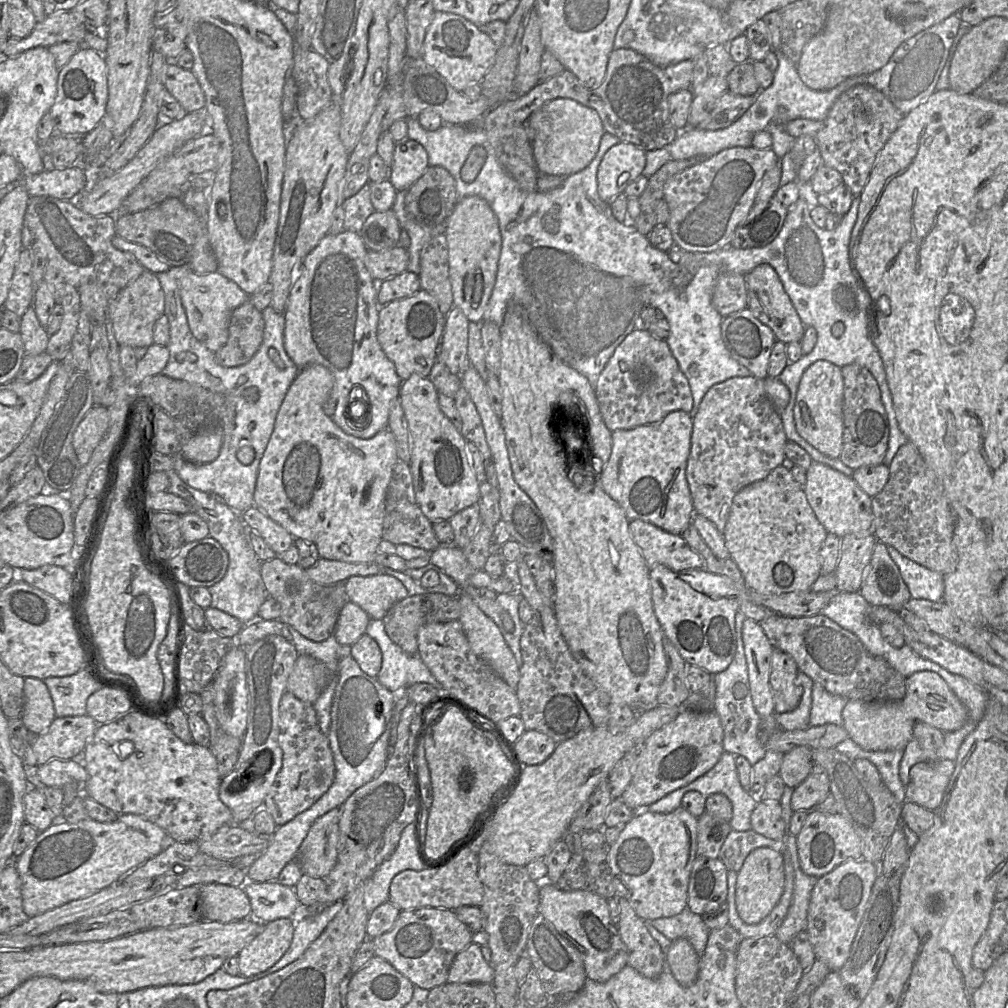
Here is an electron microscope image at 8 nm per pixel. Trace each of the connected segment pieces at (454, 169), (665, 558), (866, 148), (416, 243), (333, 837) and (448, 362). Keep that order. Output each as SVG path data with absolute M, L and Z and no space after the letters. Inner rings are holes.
M416 117L407 118L407 138L419 142L427 151L430 166L442 166L454 178L456 186L461 181L461 169L470 150L488 141L481 125L455 125L443 123L434 131L424 129Z
M640 519L630 520L629 529L650 569L659 564L675 571L703 568L701 556L680 534L670 533Z
M859 84L843 92L834 102L825 119L821 121L797 118L789 121L785 129L794 138L811 136L820 151L823 165L837 170L842 175L843 184L854 196L859 196L868 180L875 159L891 135L896 131L904 114L879 90L868 84Z
M406 191L397 192L392 210L399 221L401 229L406 230L410 237L407 271L414 272L418 275L420 271L420 252L423 246L440 233L445 233L446 235L446 224L442 224L441 226L431 226L414 220L405 209L405 194Z
M341 806L317 818L298 849L295 861L303 874L325 878L337 862Z
M453 306L446 316L437 357L453 374L461 375L467 366L469 322L457 306Z

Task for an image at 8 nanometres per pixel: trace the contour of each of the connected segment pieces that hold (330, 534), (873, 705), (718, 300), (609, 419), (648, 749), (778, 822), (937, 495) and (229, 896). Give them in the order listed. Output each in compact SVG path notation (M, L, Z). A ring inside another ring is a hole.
M314 364L300 369L291 383L284 400L279 408L275 425L267 447L258 467L258 476L254 490L254 505L263 511L269 518L281 525L293 538L301 538L316 545L320 558L343 561L347 563L372 563L382 540L382 528L385 516L386 495L391 480L392 471L399 461L396 450L396 441L392 432L386 428L373 437L362 439L345 433L325 413L324 404L329 398L334 378L332 373L323 365Z
M919 671L905 680L906 694L901 700L865 702L849 700L842 711L843 727L861 748L869 751L905 749L913 739L917 722L925 722L943 732L960 729L967 720L967 709L947 682L932 671Z
M721 273L714 286L712 304L722 317L746 308L745 276L738 273Z
M641 326L632 330L615 348L594 391L602 418L611 431L657 423L671 411L689 413L693 407L690 385L667 342Z
M683 708L677 718L652 733L639 749L630 784L621 801L631 810L650 806L673 791L704 775L720 759L724 730L715 710Z
M759 800L751 815L752 830L773 840L782 840L786 824L780 801Z
M907 442L897 451L889 465L888 481L882 491L872 498L871 507L873 534L878 542L894 547L903 556L942 575L956 569L958 554L952 543L955 513L952 511L935 474L913 443Z
M218 883L200 887L200 911L203 919L230 923L251 916L251 904L242 887Z

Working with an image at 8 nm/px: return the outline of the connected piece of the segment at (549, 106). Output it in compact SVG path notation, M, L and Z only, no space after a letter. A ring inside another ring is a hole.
M569 98L543 104L526 121L536 168L540 174L569 176L584 169L595 157L605 132L598 113Z

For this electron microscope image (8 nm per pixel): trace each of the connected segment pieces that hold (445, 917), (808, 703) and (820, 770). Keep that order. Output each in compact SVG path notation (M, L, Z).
M425 907L401 911L393 927L371 941L376 957L389 962L415 986L430 991L447 982L454 958L472 943L472 935L454 910Z
M798 671L796 685L803 688L803 694L796 709L779 713L776 715L776 721L780 728L787 731L804 730L809 726L810 712L812 706L813 680L805 673Z
M814 763L807 778L793 789L791 808L793 811L811 811L824 801L829 793L827 771L821 765Z

